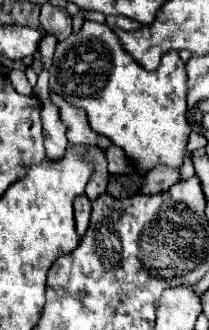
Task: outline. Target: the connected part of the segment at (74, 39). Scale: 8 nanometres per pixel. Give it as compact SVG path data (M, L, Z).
M83 22L79 32L73 32L67 40L57 44L49 74L49 86L71 106L83 108L87 112L89 126L93 126L93 132L109 138L111 144L123 148L137 174L145 174L159 164L165 164L169 168L179 168L183 164L187 156L187 140L191 126L187 122L185 62L175 50L167 52L161 58L161 66L155 72L147 72L121 48L117 36L113 36L113 30L107 24Z

